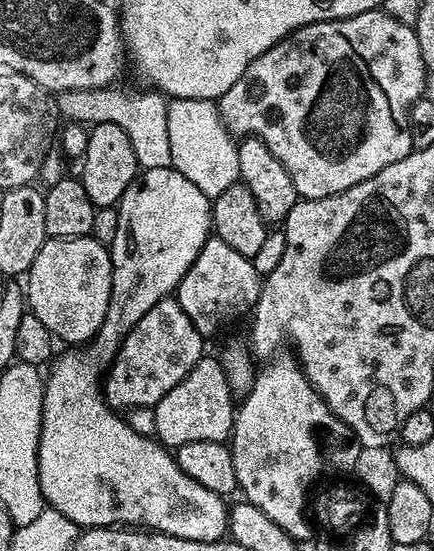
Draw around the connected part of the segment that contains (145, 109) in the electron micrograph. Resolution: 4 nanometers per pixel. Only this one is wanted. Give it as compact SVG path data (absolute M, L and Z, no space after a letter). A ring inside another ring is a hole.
M120 88L102 90L62 90L56 98L61 119L72 124L87 124L89 127L113 122L130 136L134 144L136 161L140 170L171 166L170 131L166 124L169 99L155 88L145 89L145 94L126 94Z

